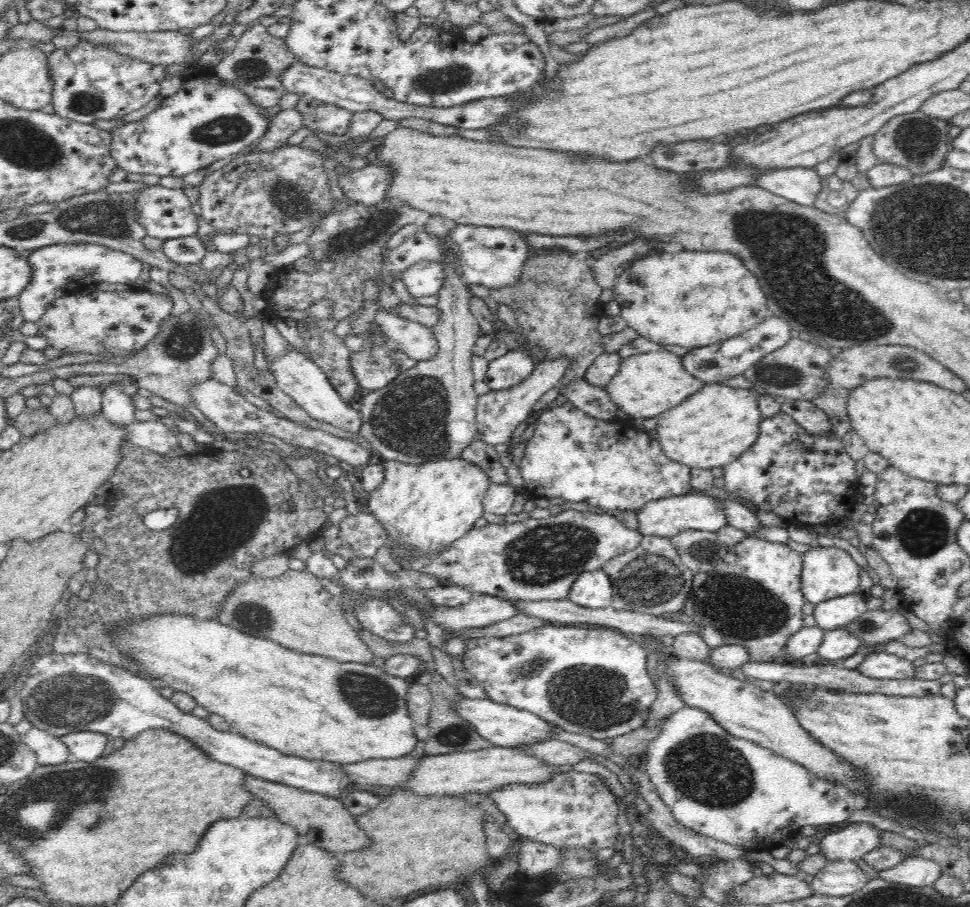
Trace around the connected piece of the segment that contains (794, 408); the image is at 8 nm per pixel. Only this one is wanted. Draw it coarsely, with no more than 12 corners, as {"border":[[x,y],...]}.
{"border":[[788,398],[781,410],[810,434],[834,429],[812,401]]}

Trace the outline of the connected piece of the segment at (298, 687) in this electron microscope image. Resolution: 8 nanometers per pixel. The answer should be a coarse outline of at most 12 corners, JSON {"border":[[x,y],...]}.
{"border":[[218,620],[110,632],[230,733],[308,760],[406,757],[409,683]]}

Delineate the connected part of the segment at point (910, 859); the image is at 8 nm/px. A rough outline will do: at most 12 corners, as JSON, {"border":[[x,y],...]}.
{"border":[[908,856],[900,864],[868,874],[911,887],[932,887],[940,863]]}

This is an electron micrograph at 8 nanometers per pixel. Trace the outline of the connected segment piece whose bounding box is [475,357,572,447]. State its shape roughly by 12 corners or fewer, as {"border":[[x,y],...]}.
{"border":[[570,357],[542,360],[524,382],[478,396],[475,439],[508,443],[558,387]]}

